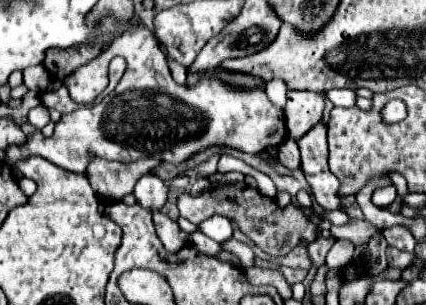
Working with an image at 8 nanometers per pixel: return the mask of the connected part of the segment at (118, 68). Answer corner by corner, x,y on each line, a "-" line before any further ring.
115,57
111,60
109,64
109,83
105,89
105,92
100,94
95,103
99,103
102,101
103,97
107,96
109,93
113,92
113,89
117,86
117,81
119,81
119,77
123,75
126,69
126,62
122,57

